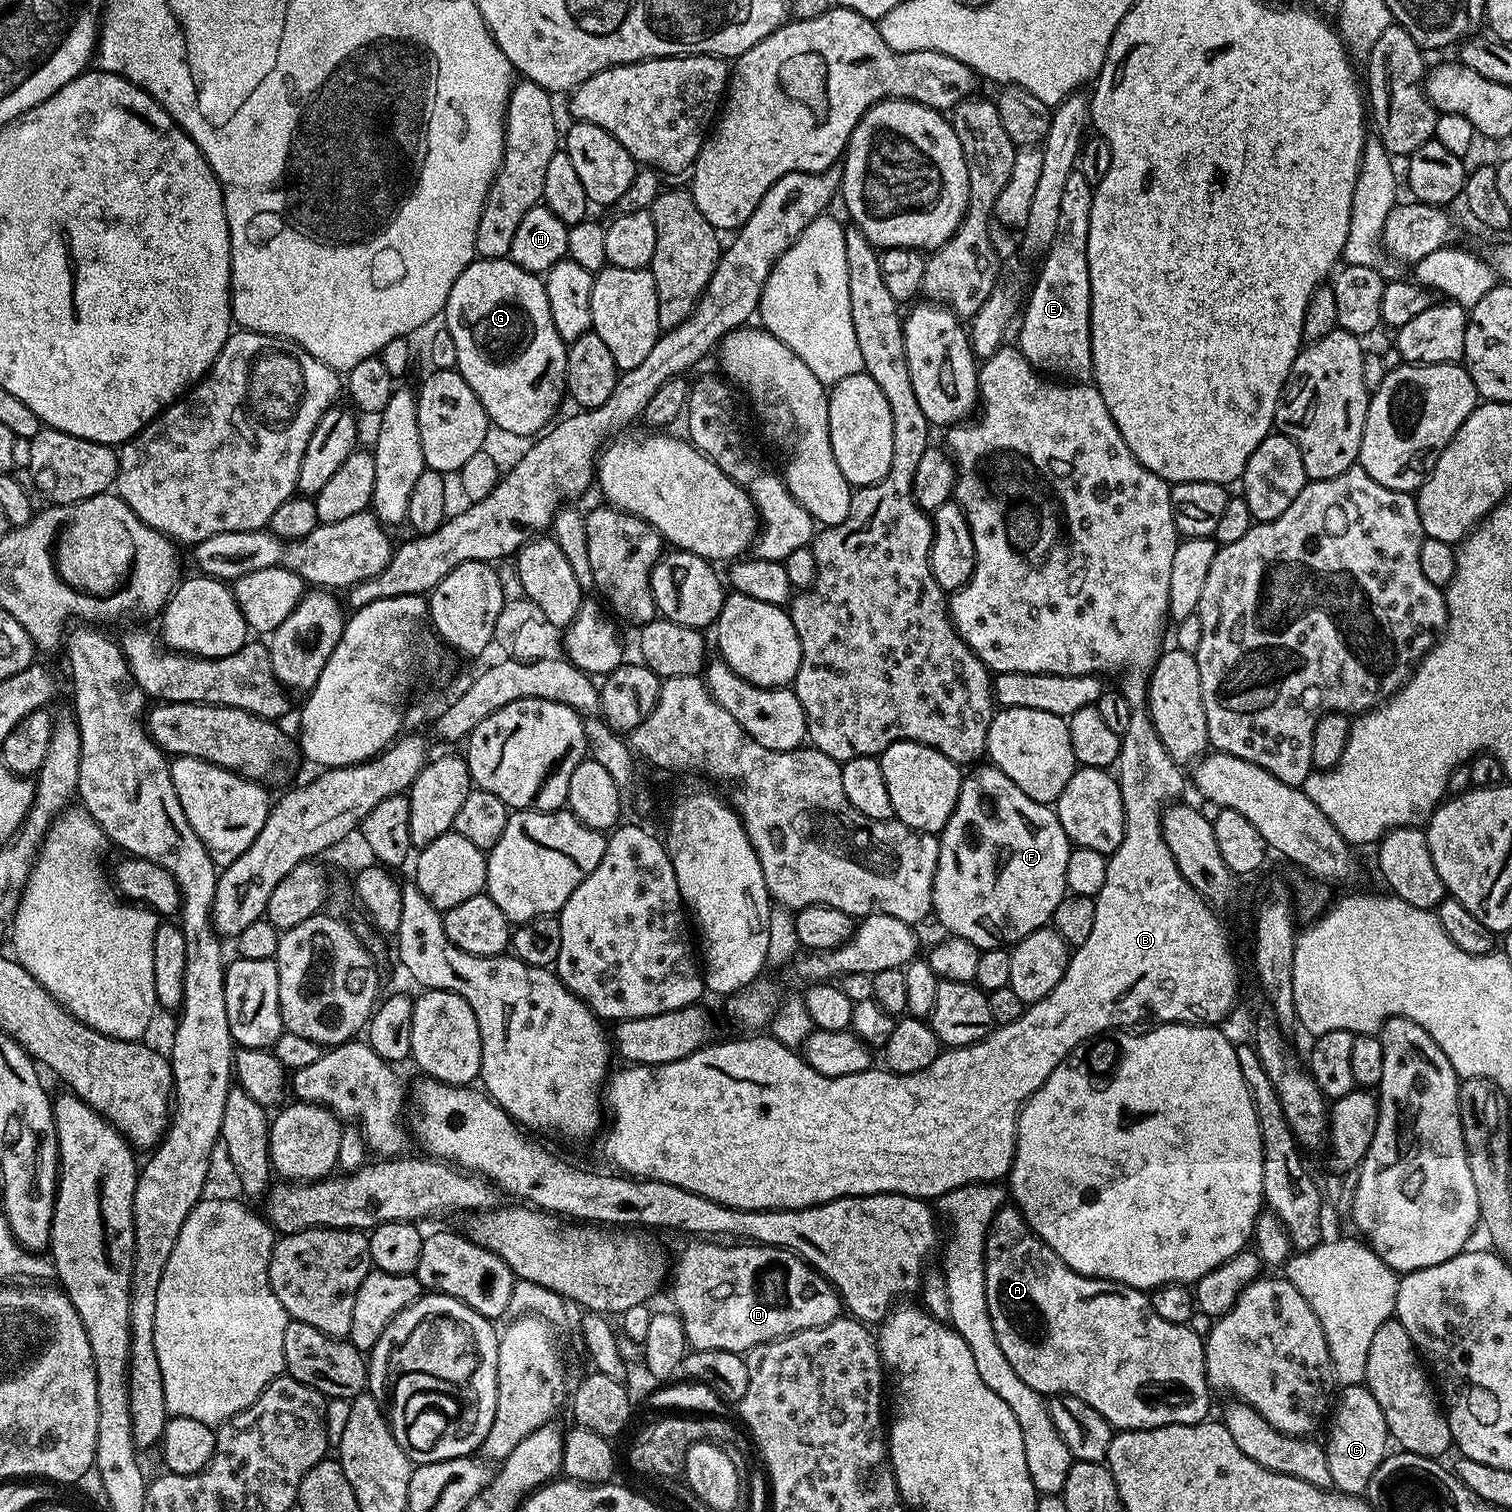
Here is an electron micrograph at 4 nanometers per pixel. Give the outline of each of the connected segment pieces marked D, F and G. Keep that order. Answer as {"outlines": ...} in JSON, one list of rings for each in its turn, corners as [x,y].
{"outlines":[[[[700,1238],[681,1254],[680,1265],[674,1268],[674,1276],[675,1272],[672,1300],[676,1303],[675,1311],[684,1323],[688,1346],[693,1352],[713,1348],[744,1354],[768,1340],[807,1328],[821,1328],[842,1316],[840,1295],[830,1281],[787,1248],[773,1248],[755,1242],[709,1242]]],[[[984,762],[979,766],[973,767],[969,772],[972,773],[969,776],[967,773],[961,779],[958,802],[954,806],[946,826],[938,833],[940,849],[938,850],[938,864],[934,870],[932,912],[934,916],[940,919],[940,924],[945,928],[943,930],[945,933],[958,938],[966,938],[966,942],[974,942],[974,946],[978,946],[982,950],[1014,946],[1022,938],[1030,935],[1031,932],[1036,932],[1040,928],[1045,927],[1051,921],[1058,902],[1062,902],[1062,898],[1068,892],[1066,858],[1070,858],[1073,845],[1068,839],[1066,830],[1062,830],[1062,822],[1056,817],[1055,807],[1034,802],[1034,798],[1026,798],[1026,794],[1022,794],[1022,790],[1018,790],[1018,786],[1014,786],[1014,782],[1010,782],[1010,778],[1006,778],[1006,774],[1002,774],[1002,770],[996,767],[995,764]]],[[[477,258],[458,274],[458,282],[450,286],[450,298],[442,317],[458,350],[455,371],[478,394],[478,402],[482,402],[489,421],[512,436],[532,438],[543,433],[553,423],[560,403],[566,400],[568,357],[568,345],[554,330],[554,318],[550,318],[550,298],[546,298],[543,279],[537,273],[522,270],[510,258]]]]}

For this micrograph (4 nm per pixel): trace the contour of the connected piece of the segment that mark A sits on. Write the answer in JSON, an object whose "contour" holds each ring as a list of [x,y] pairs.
{"contour":[[[1015,1206],[1000,1208],[992,1219],[992,1224],[988,1228],[988,1241],[984,1247],[984,1265],[986,1306],[990,1306],[990,1322],[994,1322],[998,1346],[1002,1346],[1002,1354],[1006,1354],[1010,1366],[1014,1366],[1014,1374],[1018,1374],[1018,1378],[1022,1378],[1026,1386],[1041,1394],[1063,1394],[1082,1398],[1082,1402],[1094,1406],[1094,1410],[1098,1410],[1098,1414],[1102,1414],[1102,1418],[1106,1418],[1106,1422],[1110,1422],[1116,1430],[1161,1428],[1167,1424],[1198,1424],[1209,1419],[1208,1407],[1212,1404],[1213,1393],[1208,1386],[1208,1375],[1204,1365],[1204,1340],[1201,1333],[1199,1336],[1188,1324],[1175,1324],[1166,1322],[1166,1318],[1158,1318],[1158,1314],[1154,1314],[1151,1299],[1141,1289],[1131,1288],[1113,1280],[1083,1276],[1070,1270],[1070,1266],[1066,1266],[1066,1262],[1062,1262],[1062,1258],[1058,1258],[1058,1254],[1054,1254],[1054,1250],[1050,1250],[1046,1242],[1042,1242],[1032,1233],[1032,1227],[1024,1221],[1024,1215]]]}

